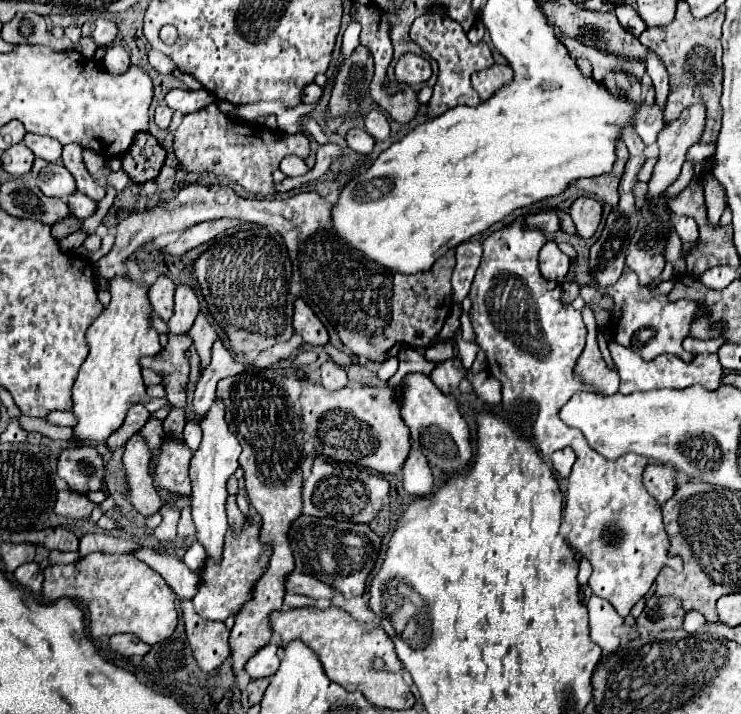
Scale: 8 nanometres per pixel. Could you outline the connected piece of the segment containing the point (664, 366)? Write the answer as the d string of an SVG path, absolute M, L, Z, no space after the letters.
M614 340L608 342L608 350L612 354L612 360L620 374L620 394L632 394L632 392L646 392L646 390L658 390L658 388L688 388L694 384L704 386L706 390L716 390L720 386L720 378L724 376L724 370L718 362L718 354L696 354L692 362L684 362L682 358L676 358L674 354L662 354L650 362L644 362L636 352L616 344Z

